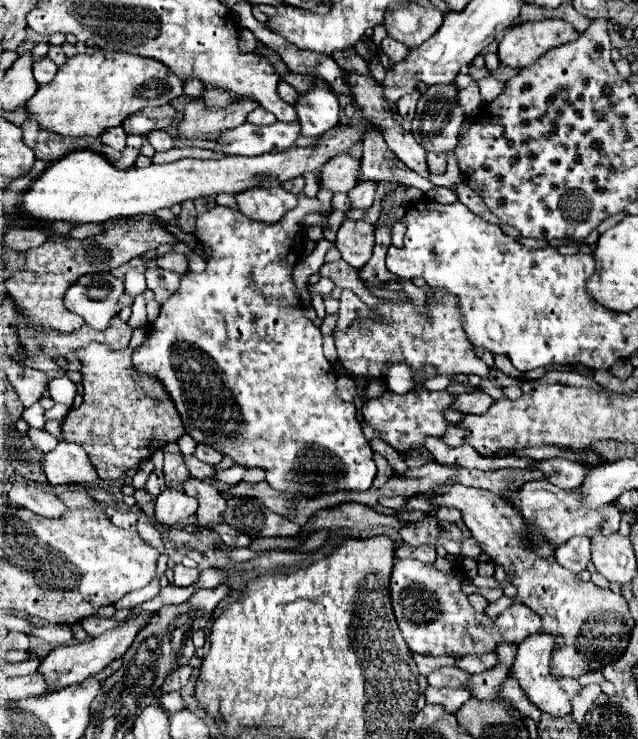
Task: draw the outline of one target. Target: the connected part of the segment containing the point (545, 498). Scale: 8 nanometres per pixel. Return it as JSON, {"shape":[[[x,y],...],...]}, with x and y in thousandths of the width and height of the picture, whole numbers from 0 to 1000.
{"shape":[[[857,650],[848,652],[826,652],[810,663],[807,685],[817,690],[823,706],[835,706],[845,720],[864,733],[889,733],[898,725],[933,725],[933,723],[958,723],[970,717],[970,704],[973,693],[970,687],[958,682],[945,682],[942,687],[920,687],[920,679],[914,677],[914,663],[898,660],[898,663],[882,663]]]}

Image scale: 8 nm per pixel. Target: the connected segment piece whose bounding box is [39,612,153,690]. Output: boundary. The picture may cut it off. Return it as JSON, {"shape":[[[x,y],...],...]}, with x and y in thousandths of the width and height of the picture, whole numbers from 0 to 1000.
{"shape":[[[221,828],[221,831],[202,831],[196,839],[183,842],[180,850],[149,861],[149,863],[139,863],[136,871],[111,871],[111,874],[89,874],[86,880],[80,880],[74,885],[74,890],[64,896],[61,901],[61,909],[74,917],[74,923],[80,923],[89,934],[96,931],[105,931],[105,928],[114,928],[114,926],[127,926],[133,917],[139,917],[143,912],[152,912],[158,909],[168,899],[174,899],[180,890],[190,890],[199,877],[205,874],[205,869],[212,866],[215,855],[237,839],[237,828]]]}

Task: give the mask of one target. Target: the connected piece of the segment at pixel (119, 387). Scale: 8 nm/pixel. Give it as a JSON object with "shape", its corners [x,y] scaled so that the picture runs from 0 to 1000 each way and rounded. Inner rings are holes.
{"shape":[[[139,465],[121,474],[130,509],[130,547],[111,555],[99,571],[96,593],[133,606],[155,647],[180,650],[221,622],[240,617],[262,598],[277,598],[287,587],[284,563],[259,528],[237,509],[224,509],[205,495],[208,474],[174,474],[168,465]]]}

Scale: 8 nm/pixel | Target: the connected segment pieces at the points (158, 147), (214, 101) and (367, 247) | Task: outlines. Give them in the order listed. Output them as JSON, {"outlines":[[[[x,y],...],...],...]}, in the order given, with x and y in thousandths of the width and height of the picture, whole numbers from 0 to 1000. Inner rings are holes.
{"outlines":[[[[246,176],[230,184],[234,195],[243,200],[243,206],[259,206],[271,200],[271,184],[262,176]]],[[[321,114],[315,135],[324,146],[356,146],[362,138],[368,138],[368,130],[350,119],[340,119],[337,114]]],[[[541,298],[528,314],[525,333],[534,349],[553,363],[569,363],[585,344],[588,306],[572,298]]]]}

